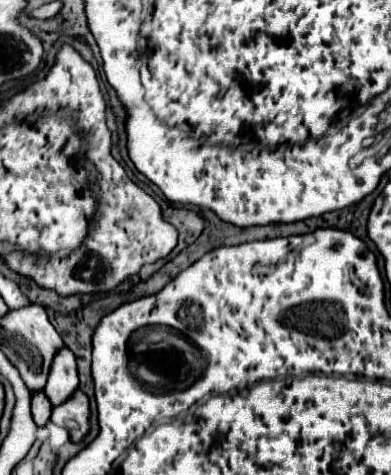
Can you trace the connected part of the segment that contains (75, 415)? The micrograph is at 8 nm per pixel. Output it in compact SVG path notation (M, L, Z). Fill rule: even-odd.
M78 389L70 401L52 409L52 423L66 427L74 443L82 441L90 431L90 401Z

